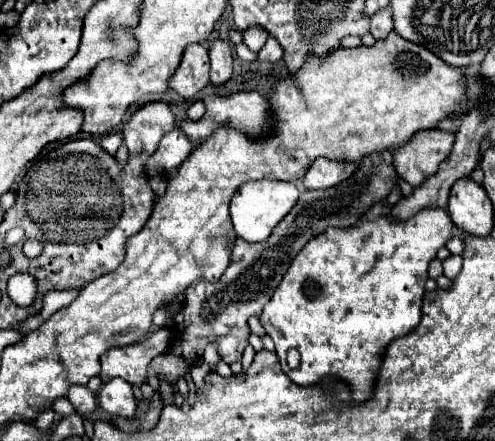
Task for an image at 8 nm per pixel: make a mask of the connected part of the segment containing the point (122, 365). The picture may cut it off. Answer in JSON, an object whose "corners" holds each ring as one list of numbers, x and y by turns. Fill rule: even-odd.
{"corners":[[160,328,156,334,152,334,148,340,124,348,112,348,106,354,102,354,102,382,108,382,112,378,122,378,130,384,142,384,148,376,148,364,154,356,162,354,170,344,170,334,166,328]]}

